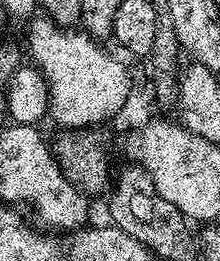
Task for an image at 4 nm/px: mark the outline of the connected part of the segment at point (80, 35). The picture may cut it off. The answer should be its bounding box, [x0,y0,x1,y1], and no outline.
[27,18,131,129]

